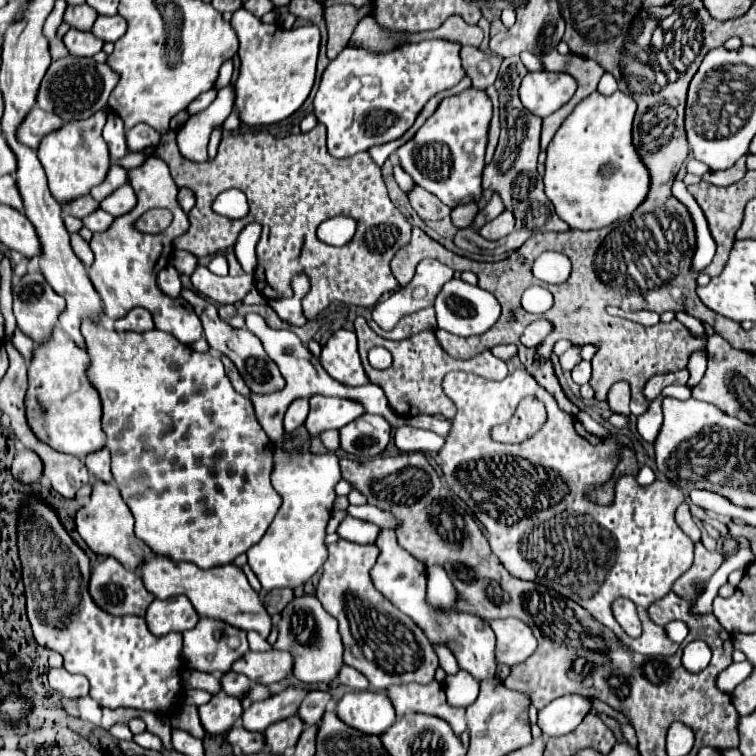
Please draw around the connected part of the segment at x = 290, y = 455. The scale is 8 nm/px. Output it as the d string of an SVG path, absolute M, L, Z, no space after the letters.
M281 445L273 453L273 473L271 481L275 491L281 495L283 503L271 521L269 529L249 551L249 565L261 581L263 591L279 587L301 587L305 585L327 561L327 521L331 517L335 491L333 487L341 481L339 459L335 452L327 455L285 451Z

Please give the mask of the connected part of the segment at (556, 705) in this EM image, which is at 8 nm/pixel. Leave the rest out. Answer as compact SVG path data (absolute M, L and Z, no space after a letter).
M567 695L545 705L537 715L537 725L543 737L563 737L569 735L583 717L591 711L591 701L579 695Z

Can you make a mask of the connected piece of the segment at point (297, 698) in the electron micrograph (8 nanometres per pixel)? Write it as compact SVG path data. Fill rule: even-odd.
M289 687L289 689L265 699L265 701L251 703L243 711L243 717L241 717L245 729L253 731L253 733L261 733L271 723L277 723L281 719L295 715L295 711L297 711L297 707L305 695L307 695L307 691Z

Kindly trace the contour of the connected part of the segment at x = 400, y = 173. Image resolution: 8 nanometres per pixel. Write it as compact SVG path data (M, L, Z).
M395 165L395 181L397 181L397 185L401 187L401 191L405 191L405 193L413 191L413 187L415 187L413 179L411 179L399 165Z

